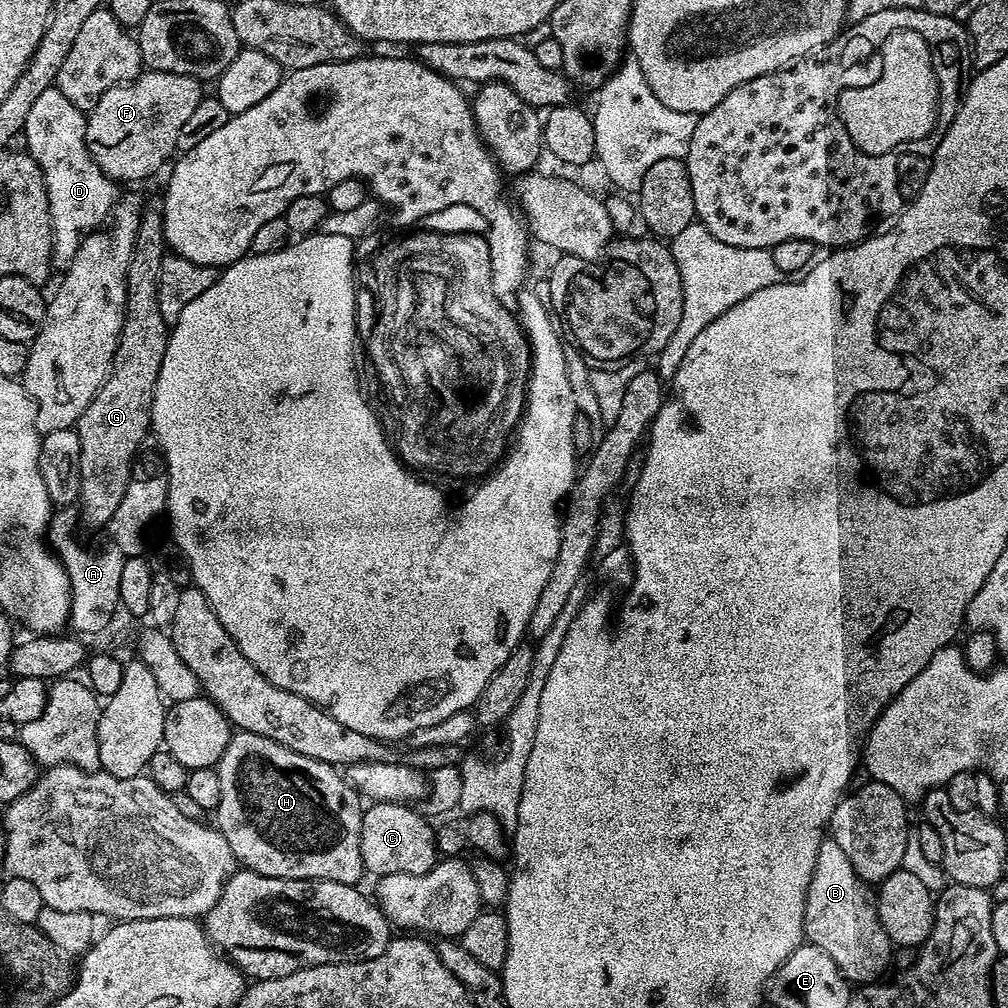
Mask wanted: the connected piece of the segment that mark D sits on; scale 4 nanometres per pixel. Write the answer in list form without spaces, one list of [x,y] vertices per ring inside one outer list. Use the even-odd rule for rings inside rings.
[[[54,86],[47,88],[42,94],[38,94],[37,101],[30,108],[30,114],[26,116],[22,133],[23,147],[28,155],[34,158],[34,162],[42,170],[46,198],[50,206],[50,222],[52,223],[52,262],[56,266],[67,266],[71,263],[81,242],[94,231],[97,231],[111,217],[112,209],[118,199],[117,181],[112,180],[90,158],[90,150],[86,146],[86,116],[85,113],[74,106],[74,102],[66,99]]]

